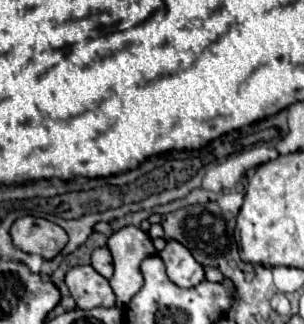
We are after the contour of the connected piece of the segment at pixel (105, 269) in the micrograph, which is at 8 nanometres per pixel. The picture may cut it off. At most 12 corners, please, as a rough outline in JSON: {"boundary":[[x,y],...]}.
{"boundary":[[108,248],[92,252],[92,268],[110,278],[112,254]]}

